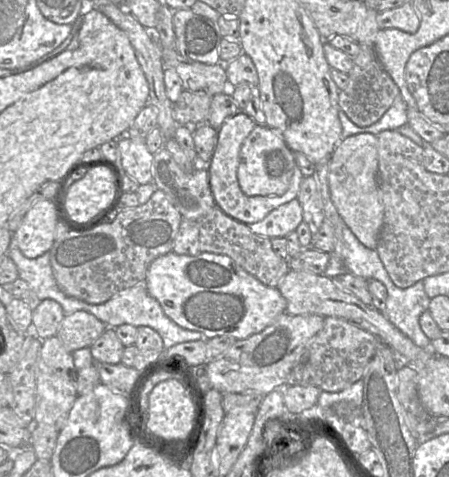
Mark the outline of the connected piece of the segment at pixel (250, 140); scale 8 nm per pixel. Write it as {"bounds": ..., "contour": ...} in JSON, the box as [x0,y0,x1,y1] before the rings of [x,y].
{"bounds":[237,125,295,196],"contour":[[[256,125],[240,150],[237,170],[240,188],[247,196],[280,196],[288,189],[295,166],[294,152],[287,146],[282,135],[268,126]]]}

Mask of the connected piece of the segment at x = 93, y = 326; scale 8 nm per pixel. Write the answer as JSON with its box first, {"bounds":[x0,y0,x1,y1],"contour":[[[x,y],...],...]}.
{"bounds":[57,310,108,353],"contour":[[[78,310],[66,314],[59,326],[57,337],[70,353],[90,347],[108,327],[93,314]]]}

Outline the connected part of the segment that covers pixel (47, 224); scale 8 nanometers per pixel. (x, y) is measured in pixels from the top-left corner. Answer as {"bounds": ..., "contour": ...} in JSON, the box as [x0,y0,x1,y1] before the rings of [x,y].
{"bounds":[14,201,60,259],"contour":[[[36,201],[14,231],[14,241],[21,253],[30,259],[49,252],[55,242],[55,229],[60,222],[54,201]]]}

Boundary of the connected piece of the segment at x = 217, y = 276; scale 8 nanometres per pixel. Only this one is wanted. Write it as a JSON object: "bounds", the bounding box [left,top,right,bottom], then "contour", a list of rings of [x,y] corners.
{"bounds":[145,252,287,339],"contour":[[[170,252],[155,259],[148,267],[145,286],[161,305],[164,313],[179,326],[201,332],[206,339],[217,336],[245,339],[269,326],[285,313],[287,301],[276,287],[269,287],[239,267],[229,256],[201,252],[196,256]]]}

